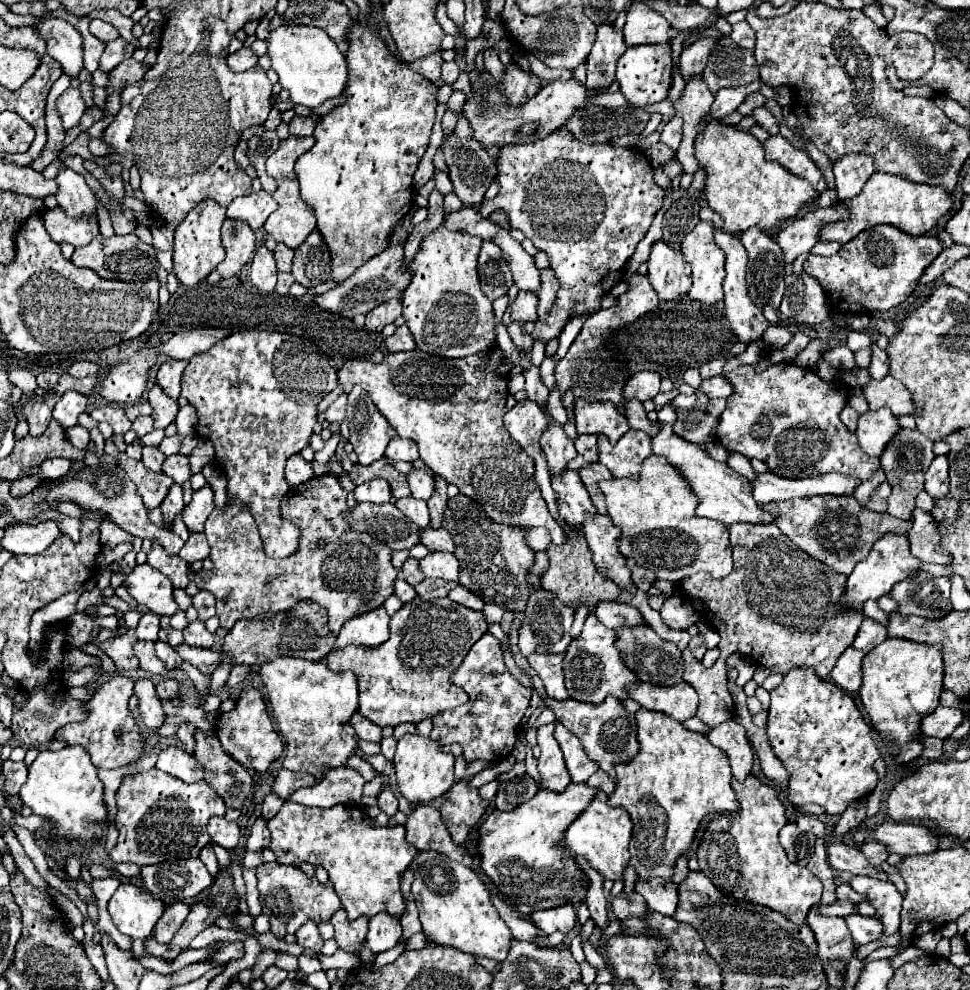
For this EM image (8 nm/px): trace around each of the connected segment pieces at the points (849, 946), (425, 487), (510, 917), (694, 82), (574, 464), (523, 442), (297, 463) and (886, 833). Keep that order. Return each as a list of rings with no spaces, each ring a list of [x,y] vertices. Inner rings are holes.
[[[813,906],[807,914],[807,924],[815,932],[815,940],[819,946],[819,958],[823,962],[831,960],[841,960],[843,964],[849,964],[853,958],[853,938],[851,932],[847,930],[847,924],[843,918],[827,918],[817,914],[817,906]]]
[[[413,466],[411,472],[407,474],[407,482],[411,486],[413,498],[419,500],[427,500],[433,494],[433,476],[429,472],[425,472],[423,468]]]
[[[493,900],[493,904],[499,910],[499,914],[505,920],[505,924],[511,928],[515,940],[533,942],[533,938],[539,936],[539,930],[535,928],[535,924],[529,922],[529,920],[525,920],[525,918],[521,918],[519,912],[511,904],[507,904],[505,900]]]
[[[695,74],[687,80],[687,86],[683,90],[683,96],[673,102],[675,114],[683,118],[683,133],[680,145],[677,149],[677,160],[681,162],[685,172],[697,172],[699,164],[693,156],[693,140],[697,124],[701,122],[701,116],[709,112],[713,102],[713,94],[709,92],[705,80],[701,74]]]
[[[579,434],[577,440],[575,440],[577,456],[575,456],[573,460],[569,460],[567,468],[579,470],[579,466],[581,466],[583,462],[595,462],[595,460],[597,460],[595,442],[597,442],[597,436],[595,436],[595,434]]]
[[[521,400],[515,404],[515,408],[511,408],[505,416],[505,428],[509,430],[511,438],[515,442],[519,442],[519,446],[525,450],[525,454],[529,454],[535,460],[535,482],[539,484],[539,490],[549,506],[551,516],[563,526],[563,520],[557,512],[555,506],[555,492],[551,490],[551,476],[549,476],[549,468],[547,468],[547,460],[543,454],[543,448],[539,444],[539,430],[545,430],[548,426],[547,414],[545,410],[533,402],[533,400]],[[511,410],[513,416],[511,416]]]
[[[299,454],[287,458],[285,464],[285,478],[289,482],[289,486],[299,486],[303,482],[307,482],[309,478],[313,478],[313,468],[309,462],[305,462]]]
[[[885,822],[873,830],[873,838],[887,846],[889,852],[899,856],[911,854],[931,854],[937,850],[935,838],[927,834],[921,826],[913,824],[899,824],[899,822]]]

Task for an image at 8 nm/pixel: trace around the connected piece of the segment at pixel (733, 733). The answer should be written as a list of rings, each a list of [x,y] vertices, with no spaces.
[[[727,720],[715,728],[709,730],[707,738],[719,746],[723,752],[727,752],[729,760],[731,760],[731,770],[733,776],[737,780],[745,778],[751,772],[751,766],[754,762],[754,754],[752,746],[747,740],[747,732],[745,728],[735,722],[735,720]]]

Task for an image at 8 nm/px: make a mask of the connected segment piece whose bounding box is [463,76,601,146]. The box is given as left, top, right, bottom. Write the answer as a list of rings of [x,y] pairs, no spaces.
[[[481,76],[473,82],[473,96],[467,98],[463,104],[463,114],[467,116],[475,140],[479,140],[483,146],[495,144],[495,146],[505,146],[505,144],[529,144],[541,138],[547,138],[551,132],[559,130],[565,126],[565,122],[583,106],[591,102],[593,96],[601,92],[589,90],[583,82],[577,78],[569,80],[553,80],[551,84],[543,86],[529,102],[525,102],[519,108],[509,108],[505,100],[499,96],[497,88],[491,82],[483,82]]]

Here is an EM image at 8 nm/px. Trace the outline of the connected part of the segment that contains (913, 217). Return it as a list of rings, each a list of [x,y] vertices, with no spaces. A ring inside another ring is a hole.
[[[875,172],[863,186],[861,194],[841,204],[849,218],[831,222],[821,228],[819,242],[839,242],[847,244],[851,238],[855,238],[861,230],[871,228],[875,224],[891,224],[897,226],[913,236],[921,236],[929,232],[943,214],[951,208],[949,194],[939,186],[927,186],[927,184],[913,184],[909,180],[903,180],[899,176],[891,176],[887,172]]]

